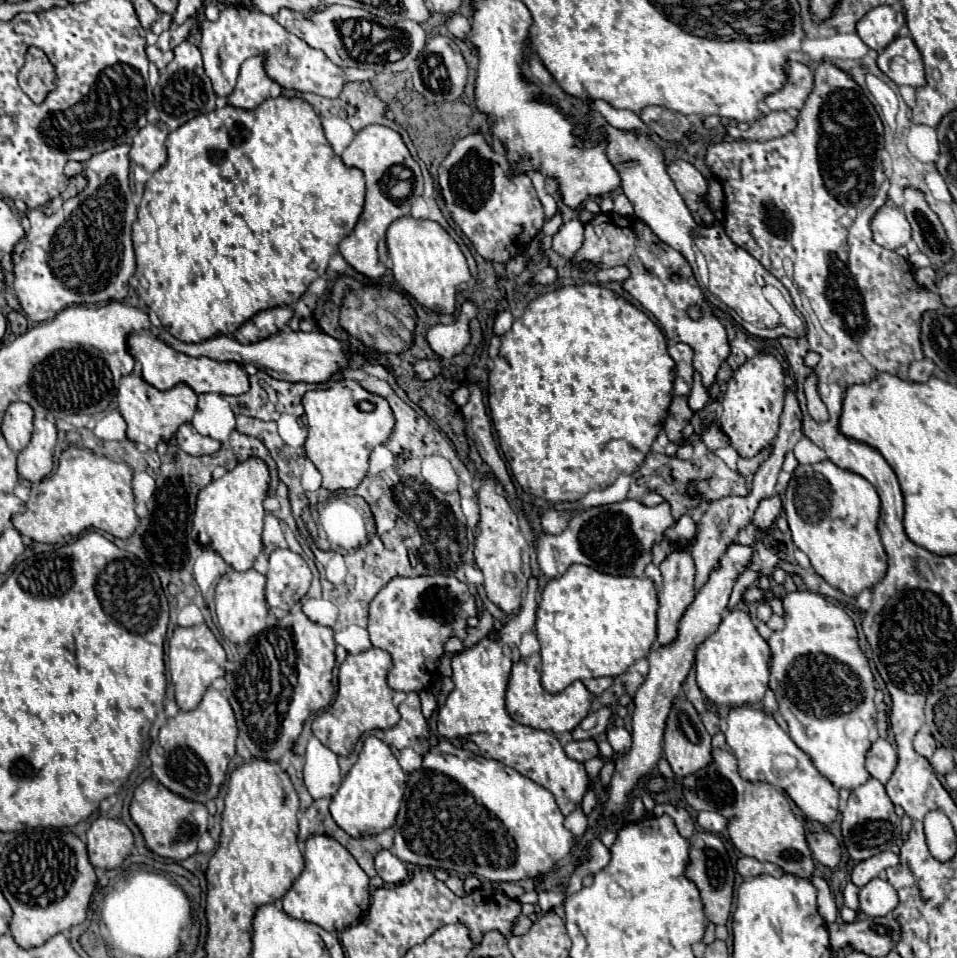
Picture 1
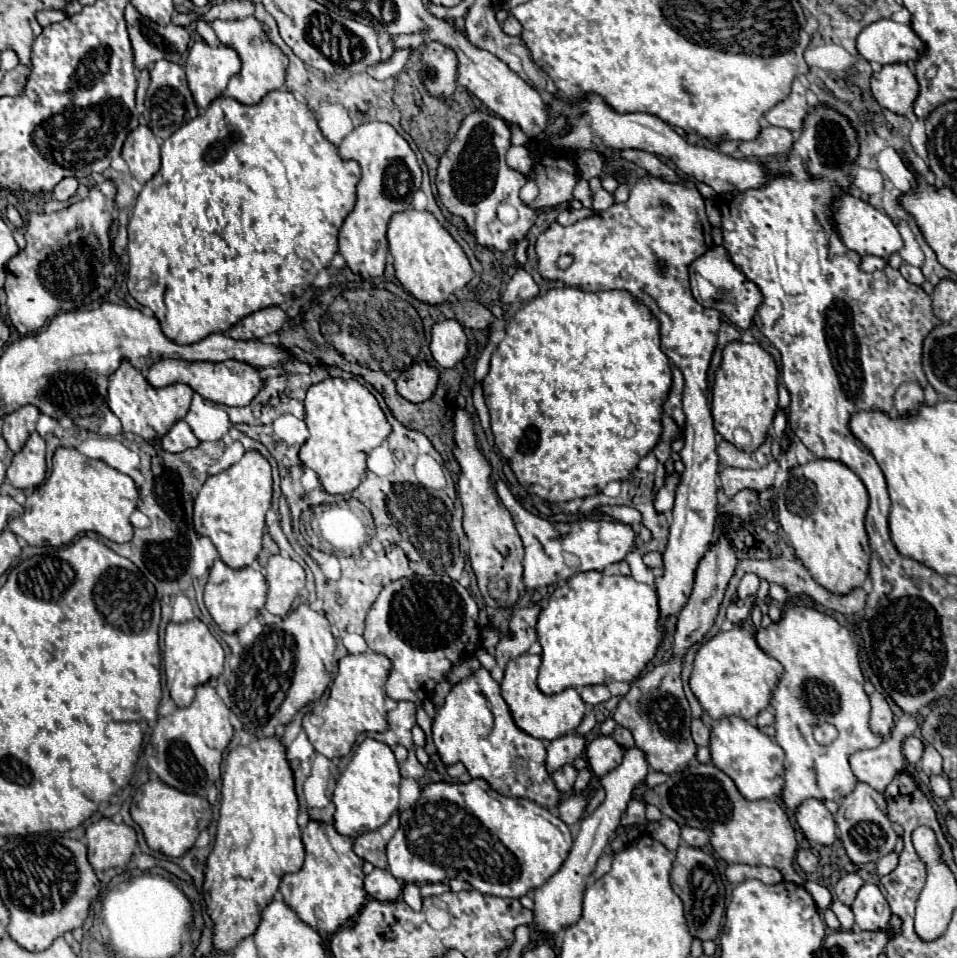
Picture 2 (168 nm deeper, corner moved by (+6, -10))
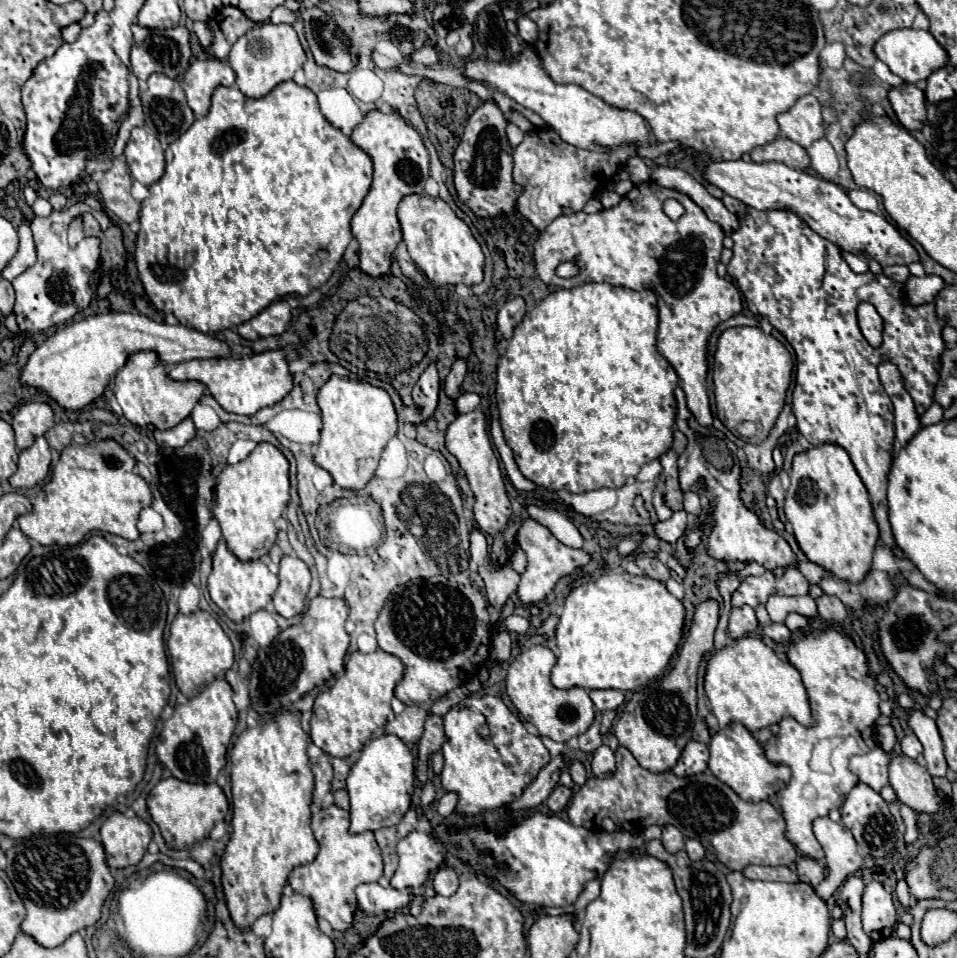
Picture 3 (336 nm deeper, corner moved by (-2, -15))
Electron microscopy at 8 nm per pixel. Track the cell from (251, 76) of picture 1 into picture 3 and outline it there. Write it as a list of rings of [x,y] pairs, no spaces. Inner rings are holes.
[[[280,23],[280,25],[264,25],[260,29],[248,31],[248,35],[240,37],[230,51],[228,63],[236,73],[236,85],[244,95],[252,95],[252,99],[260,99],[260,95],[268,95],[272,87],[276,87],[282,81],[288,81],[294,77],[294,73],[304,65],[306,53],[300,45],[300,39],[292,25]]]

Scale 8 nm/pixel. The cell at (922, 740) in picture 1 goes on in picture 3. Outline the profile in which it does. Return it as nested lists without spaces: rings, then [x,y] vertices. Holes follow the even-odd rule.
[[[904,735],[900,739],[900,747],[902,747],[902,753],[912,759],[916,759],[922,753],[922,743],[916,739],[916,735]]]

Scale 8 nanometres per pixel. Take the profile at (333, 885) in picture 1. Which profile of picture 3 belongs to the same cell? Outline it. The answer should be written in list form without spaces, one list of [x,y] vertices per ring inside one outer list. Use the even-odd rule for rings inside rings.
[[[336,805],[318,809],[318,813],[312,815],[312,831],[320,843],[320,853],[314,857],[314,861],[294,867],[288,877],[288,883],[296,893],[308,895],[314,901],[316,915],[324,917],[338,931],[346,931],[352,925],[354,911],[358,909],[354,889],[360,883],[372,883],[382,877],[382,855],[378,843],[374,841],[374,833],[364,831],[352,835],[348,827],[348,811]]]

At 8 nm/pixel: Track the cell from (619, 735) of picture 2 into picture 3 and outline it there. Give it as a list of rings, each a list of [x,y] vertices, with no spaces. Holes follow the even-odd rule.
[[[618,747],[616,751],[616,771],[612,777],[596,779],[590,777],[570,799],[568,803],[568,817],[572,825],[586,827],[586,829],[600,829],[600,823],[604,817],[610,817],[618,829],[640,833],[640,825],[674,825],[680,829],[680,833],[686,839],[698,839],[702,843],[712,845],[716,851],[716,857],[722,865],[726,865],[732,871],[742,871],[746,865],[790,865],[796,861],[796,849],[794,845],[784,837],[784,819],[782,813],[776,811],[776,807],[768,801],[748,803],[742,801],[728,785],[720,783],[710,771],[692,775],[692,777],[676,777],[672,771],[664,773],[652,773],[642,769],[632,753],[624,747]]]

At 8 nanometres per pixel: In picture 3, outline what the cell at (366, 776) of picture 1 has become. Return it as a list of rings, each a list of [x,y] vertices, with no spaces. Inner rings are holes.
[[[380,735],[364,745],[360,759],[352,765],[346,779],[350,795],[350,831],[362,833],[366,829],[376,831],[380,827],[396,825],[410,809],[414,793],[414,755],[408,745],[396,735]]]

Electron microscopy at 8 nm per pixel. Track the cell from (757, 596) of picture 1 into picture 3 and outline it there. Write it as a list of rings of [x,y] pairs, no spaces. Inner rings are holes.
[[[734,607],[728,619],[728,635],[732,639],[740,639],[748,633],[754,633],[758,627],[758,619],[752,607]]]

